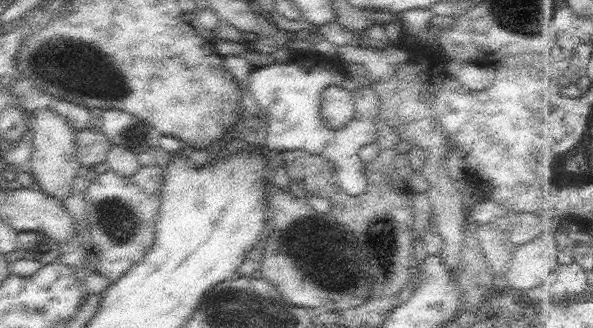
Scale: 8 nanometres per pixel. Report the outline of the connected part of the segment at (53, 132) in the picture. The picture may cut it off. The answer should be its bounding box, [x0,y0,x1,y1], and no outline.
[30,108,81,201]

